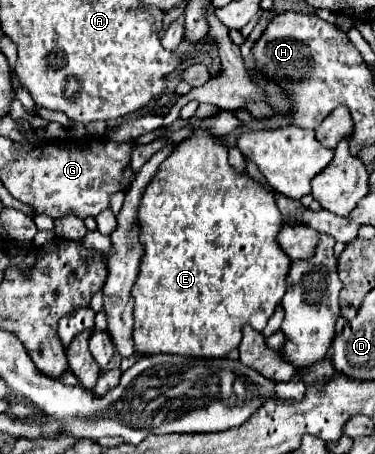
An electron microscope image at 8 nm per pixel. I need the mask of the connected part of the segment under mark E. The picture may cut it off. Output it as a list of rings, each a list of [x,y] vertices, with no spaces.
[[[201,125],[191,137],[181,141],[175,151],[161,163],[157,169],[157,175],[151,179],[147,185],[143,199],[141,199],[141,209],[139,209],[139,223],[141,223],[141,233],[139,241],[143,245],[143,255],[141,255],[141,265],[139,265],[139,275],[133,285],[133,299],[135,299],[135,329],[133,329],[133,341],[135,341],[135,351],[137,353],[175,353],[175,355],[193,355],[193,357],[225,357],[231,349],[235,349],[243,337],[243,327],[251,325],[257,331],[263,331],[269,317],[273,315],[275,307],[279,305],[281,297],[285,295],[287,289],[287,273],[291,259],[283,253],[283,249],[277,243],[277,233],[283,227],[283,217],[275,205],[275,195],[269,191],[265,185],[259,181],[251,179],[247,173],[241,173],[233,169],[227,161],[227,151],[229,147],[217,141],[217,137]]]

